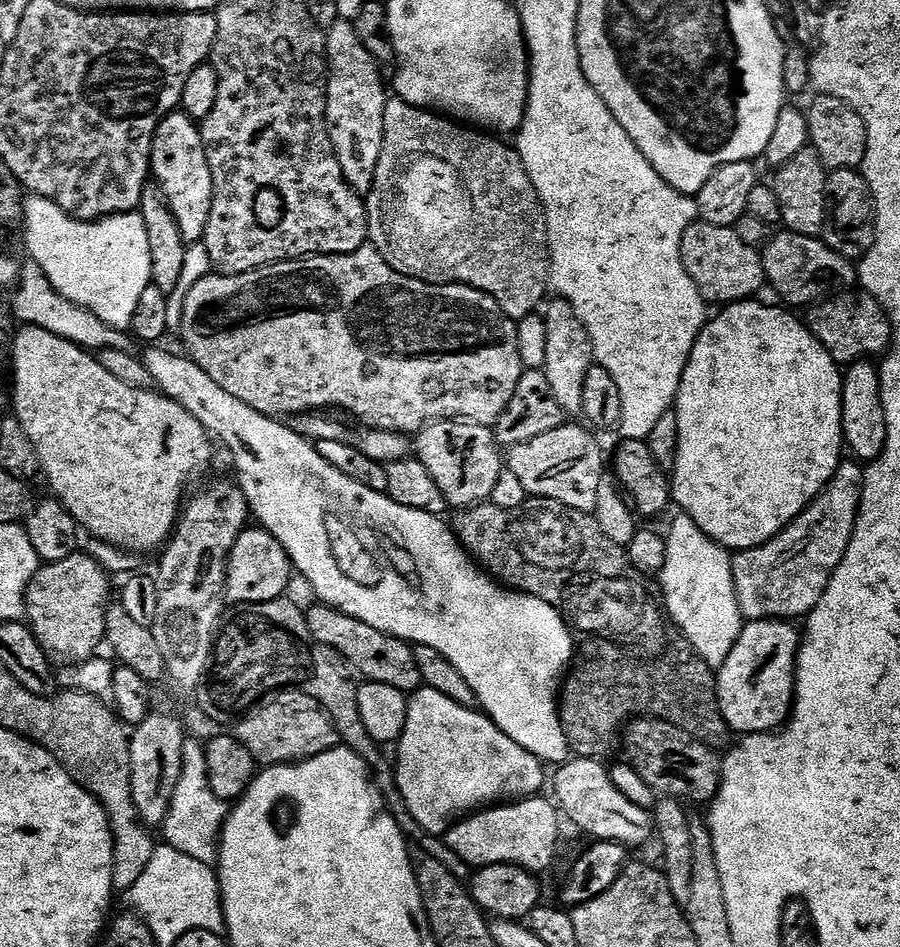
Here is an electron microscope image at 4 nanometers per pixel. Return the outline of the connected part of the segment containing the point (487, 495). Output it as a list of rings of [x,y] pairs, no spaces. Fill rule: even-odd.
[[[433,420],[424,425],[414,436],[414,456],[430,470],[430,478],[438,482],[438,490],[442,490],[449,509],[475,508],[478,504],[491,501],[494,486],[499,475],[506,469],[506,460],[502,455],[501,445],[496,443],[496,433],[489,425],[474,424],[467,420]]]

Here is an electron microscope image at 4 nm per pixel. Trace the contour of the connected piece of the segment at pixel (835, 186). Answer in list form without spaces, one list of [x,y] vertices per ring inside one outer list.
[[[834,168],[826,182],[826,222],[822,239],[830,250],[848,260],[859,261],[874,246],[876,237],[876,202],[863,171],[855,168]]]

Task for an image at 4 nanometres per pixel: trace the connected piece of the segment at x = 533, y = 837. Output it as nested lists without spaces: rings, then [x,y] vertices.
[[[537,794],[527,800],[504,802],[473,812],[471,816],[456,821],[443,833],[442,839],[448,843],[450,850],[454,850],[454,854],[458,854],[458,858],[462,858],[462,862],[472,865],[473,869],[513,864],[528,872],[544,874],[555,862],[556,851],[560,848],[561,816],[557,805],[544,798]]]

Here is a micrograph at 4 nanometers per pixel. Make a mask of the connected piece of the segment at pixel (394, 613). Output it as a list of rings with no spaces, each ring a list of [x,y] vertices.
[[[164,346],[149,347],[148,353],[143,353],[142,356],[146,370],[150,370],[153,385],[165,396],[177,400],[186,410],[190,410],[190,414],[194,414],[194,418],[198,418],[198,422],[202,422],[202,426],[208,433],[215,437],[219,443],[221,440],[232,451],[232,456],[236,459],[236,472],[240,475],[238,483],[246,494],[251,515],[255,519],[256,516],[260,519],[257,520],[259,527],[265,528],[274,534],[274,538],[278,538],[282,542],[282,546],[292,560],[293,569],[299,575],[301,572],[308,579],[309,586],[316,591],[315,599],[319,603],[327,604],[329,608],[337,608],[343,616],[358,618],[362,622],[366,622],[366,626],[374,626],[374,630],[382,630],[394,638],[407,640],[413,646],[421,644],[438,650],[438,654],[445,656],[458,670],[458,674],[462,674],[462,678],[466,678],[466,682],[470,682],[470,690],[474,690],[476,703],[483,709],[488,719],[494,721],[511,740],[518,742],[518,746],[522,746],[522,750],[534,754],[548,766],[559,766],[569,759],[570,749],[560,721],[558,693],[574,660],[574,636],[558,609],[550,606],[550,602],[542,602],[542,598],[534,598],[530,594],[518,592],[497,583],[477,561],[468,555],[455,532],[447,523],[443,524],[445,521],[441,517],[426,514],[422,510],[410,510],[410,506],[398,506],[398,502],[391,500],[385,493],[370,490],[370,486],[362,486],[362,482],[354,482],[354,478],[346,478],[346,474],[334,470],[334,466],[330,466],[330,462],[326,462],[326,458],[322,458],[322,454],[318,454],[316,447],[287,423],[271,416],[264,416],[258,410],[246,406],[246,402],[234,398],[234,394],[222,390],[222,386],[218,386],[218,382],[214,382],[214,378],[210,378],[210,374],[206,374],[206,370],[202,370],[202,366],[198,366],[198,362],[191,360],[187,354],[181,354],[179,351],[177,351],[178,353],[167,352],[166,349],[160,347]]]

